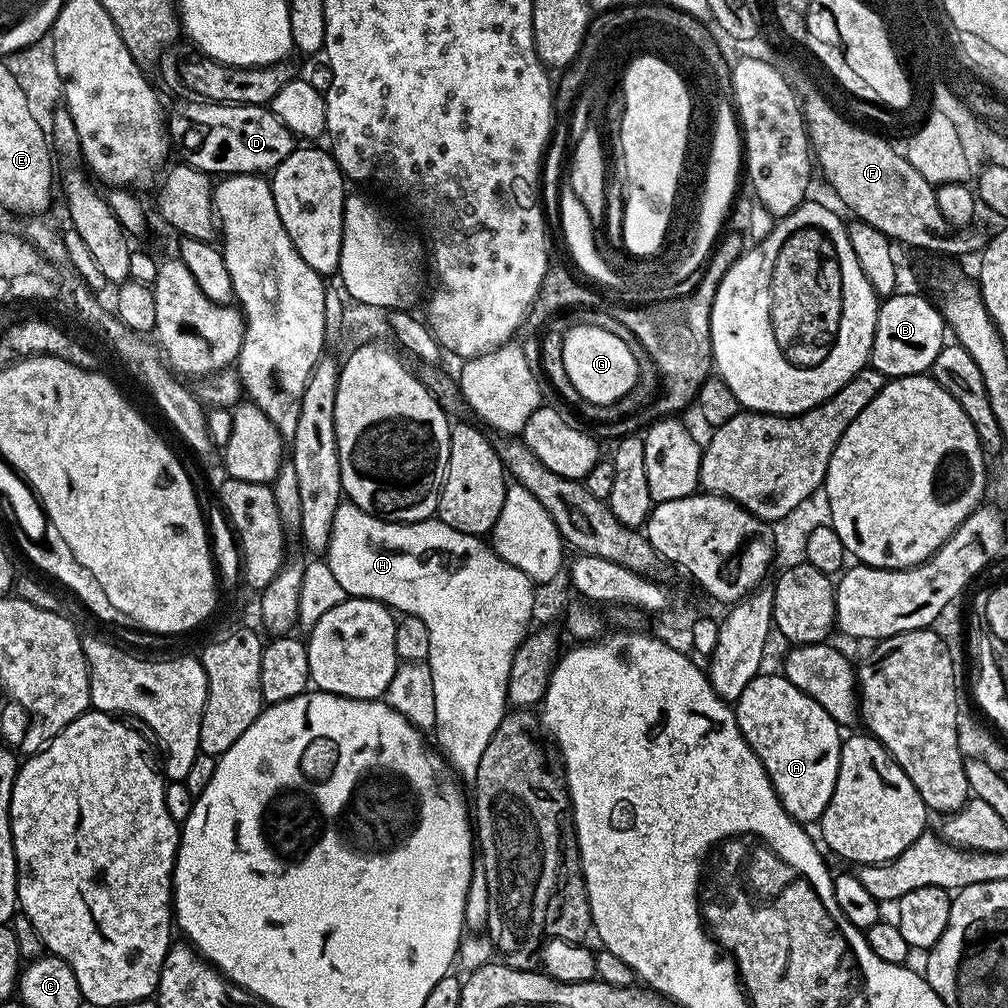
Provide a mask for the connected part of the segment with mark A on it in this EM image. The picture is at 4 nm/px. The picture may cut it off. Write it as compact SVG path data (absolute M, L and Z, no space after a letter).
M761 674L753 678L734 702L734 711L740 732L754 754L758 754L786 814L805 826L811 825L811 820L812 823L819 821L838 778L841 725L782 674Z

